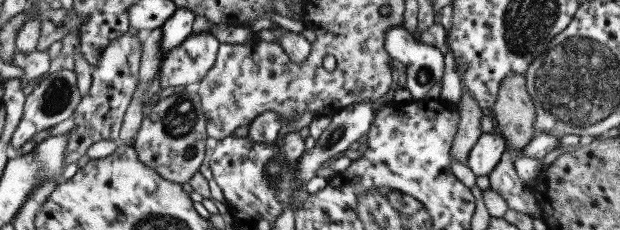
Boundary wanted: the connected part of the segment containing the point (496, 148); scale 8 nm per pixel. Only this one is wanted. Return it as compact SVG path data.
M495 132L482 133L469 152L467 165L477 176L489 176L506 151L506 140Z

